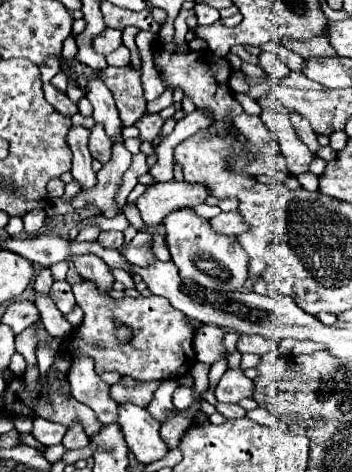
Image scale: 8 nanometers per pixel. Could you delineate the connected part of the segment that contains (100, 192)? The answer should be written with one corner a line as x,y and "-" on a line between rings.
119,138
117,144
113,146
111,160
97,172
97,186
91,192
79,192
73,198
73,206
79,210
87,202
91,202
93,206
97,206
101,210
101,214
105,218
119,216
115,196
119,194
123,174
127,172
129,164
131,164
131,158
133,158
131,152
123,146
123,138

